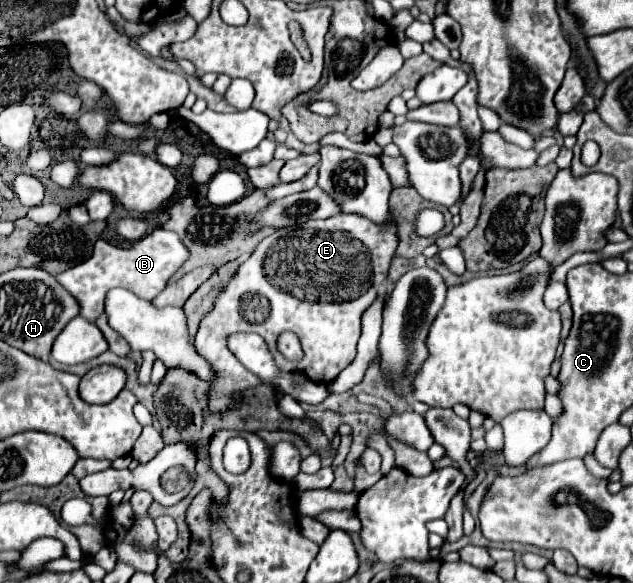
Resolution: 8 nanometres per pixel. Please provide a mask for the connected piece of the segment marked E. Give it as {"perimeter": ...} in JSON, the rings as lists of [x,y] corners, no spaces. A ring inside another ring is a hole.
{"perimeter":[[[315,186],[307,192],[271,202],[249,220],[251,232],[259,232],[261,228],[275,228],[277,232],[259,242],[253,256],[239,268],[225,292],[221,292],[215,308],[201,320],[195,336],[197,354],[207,360],[215,374],[213,384],[209,384],[209,412],[213,416],[229,414],[235,394],[239,396],[247,388],[263,384],[261,378],[247,372],[227,350],[231,332],[263,334],[281,372],[303,370],[309,380],[317,383],[331,383],[353,362],[361,336],[361,316],[375,302],[387,278],[389,262],[397,248],[397,236],[391,218],[387,226],[375,226],[363,216],[335,214],[339,212],[333,198]],[[297,294],[307,294],[307,298],[299,298]],[[283,330],[291,330],[299,336],[305,352],[301,362],[289,362],[277,352],[277,336]]]}

